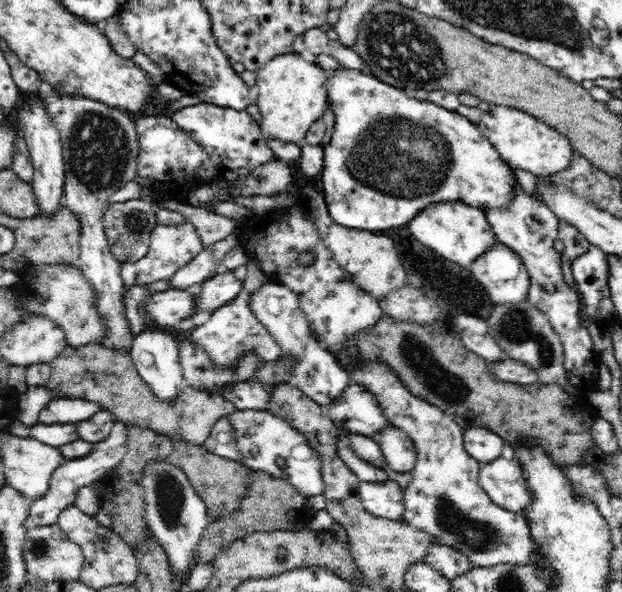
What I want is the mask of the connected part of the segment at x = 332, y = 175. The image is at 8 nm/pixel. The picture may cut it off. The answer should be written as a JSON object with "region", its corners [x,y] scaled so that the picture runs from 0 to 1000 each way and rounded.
{"region":[[[547,115],[527,123],[524,155],[539,209],[531,238],[518,245],[518,321],[543,378],[611,392],[653,383],[675,355],[701,341],[743,340],[777,356],[807,356],[828,341],[838,314],[823,292],[826,284],[760,204],[690,169],[659,166],[654,152],[621,142],[580,117]]]}

